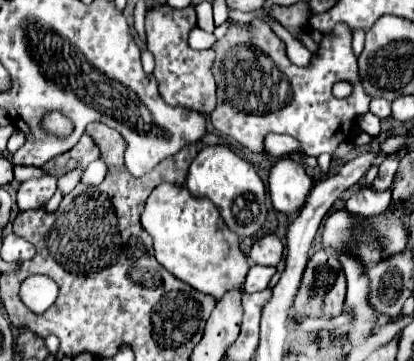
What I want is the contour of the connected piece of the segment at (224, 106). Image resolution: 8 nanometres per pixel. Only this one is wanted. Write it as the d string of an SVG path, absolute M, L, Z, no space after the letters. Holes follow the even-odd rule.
M256 18L250 28L230 26L226 36L214 46L218 104L210 114L212 126L222 134L232 136L252 152L264 152L262 140L268 132L296 138L310 156L318 156L322 152L334 154L338 144L348 141L356 149L352 138L354 124L360 114L368 112L372 98L362 90L358 62L350 42L352 34L344 26L338 26L332 40L322 38L320 58L312 58L308 68L298 68L288 60L286 44L272 32L266 22ZM338 80L352 82L352 96L332 96L332 86Z

